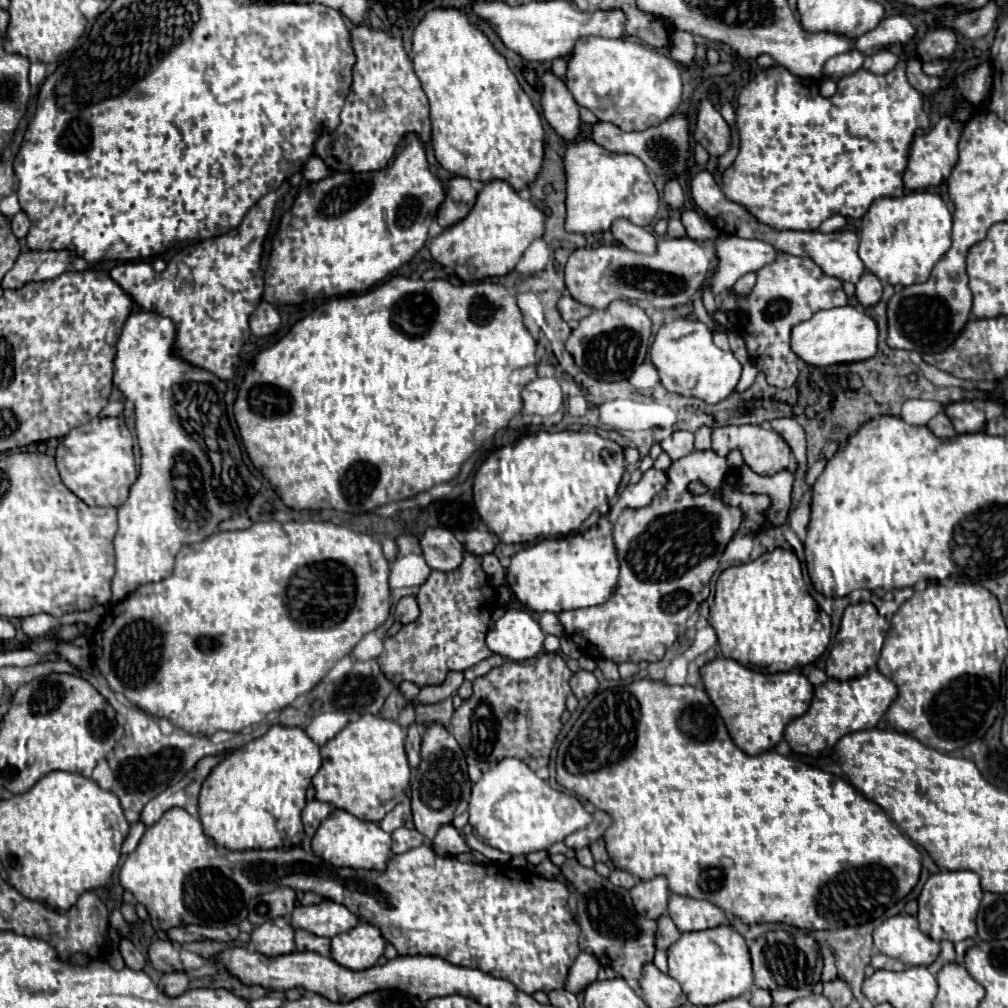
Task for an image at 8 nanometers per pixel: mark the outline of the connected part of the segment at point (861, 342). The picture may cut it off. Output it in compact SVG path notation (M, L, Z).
M855 306L821 310L813 318L793 326L791 350L803 362L807 362L809 366L815 366L815 368L861 362L861 360L875 356L875 352L877 352L877 326L861 308L855 308Z

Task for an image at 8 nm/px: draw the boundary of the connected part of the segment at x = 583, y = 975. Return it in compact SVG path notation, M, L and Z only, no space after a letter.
M581 952L573 964L573 968L569 970L569 980L567 980L567 990L571 992L579 992L583 990L589 982L597 980L597 972L599 972L601 964L593 954Z

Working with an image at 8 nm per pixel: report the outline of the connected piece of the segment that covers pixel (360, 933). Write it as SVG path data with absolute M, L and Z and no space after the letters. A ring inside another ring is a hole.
M359 922L353 930L331 938L331 958L349 970L367 970L383 956L385 940L377 926Z

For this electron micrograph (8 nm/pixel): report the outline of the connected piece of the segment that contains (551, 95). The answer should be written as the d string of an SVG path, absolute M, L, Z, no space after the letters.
M545 72L541 78L543 94L541 108L545 120L557 130L557 134L565 140L573 140L579 134L579 104L573 100L565 82L553 72Z

